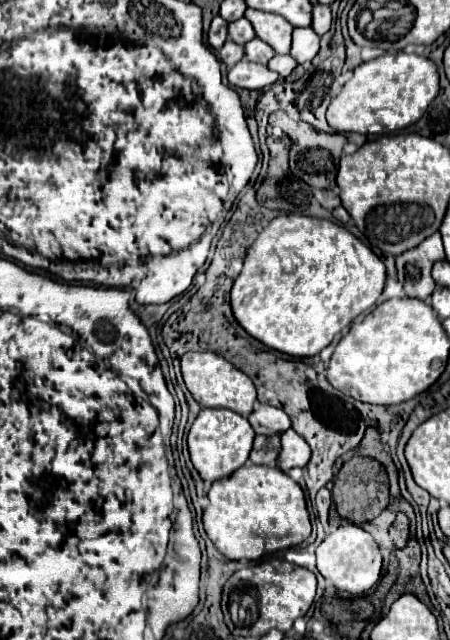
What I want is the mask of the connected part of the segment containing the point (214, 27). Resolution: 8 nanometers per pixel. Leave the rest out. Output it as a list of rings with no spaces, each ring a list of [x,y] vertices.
[[[216,16],[208,30],[208,42],[212,48],[220,50],[226,40],[228,40],[228,22],[222,20],[222,16]]]

